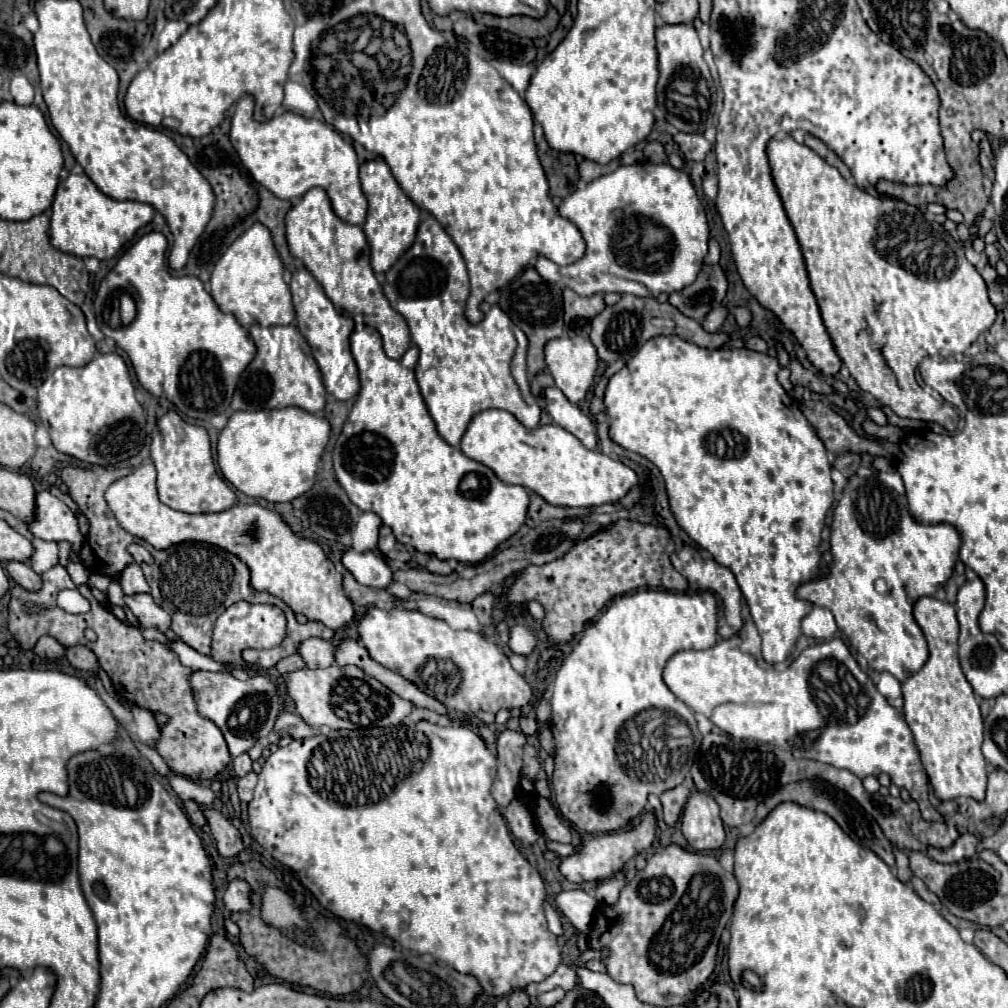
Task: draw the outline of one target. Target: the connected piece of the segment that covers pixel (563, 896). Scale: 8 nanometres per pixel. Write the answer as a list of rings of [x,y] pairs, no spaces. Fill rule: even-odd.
[[[569,890],[569,892],[557,894],[555,902],[557,902],[557,908],[565,914],[565,918],[579,932],[587,934],[587,930],[593,922],[593,912],[597,908],[597,900],[583,890]]]

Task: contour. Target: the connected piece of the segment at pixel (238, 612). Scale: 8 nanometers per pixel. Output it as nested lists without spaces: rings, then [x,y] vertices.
[[[237,602],[229,606],[215,622],[211,658],[227,666],[243,666],[241,652],[247,648],[275,648],[285,638],[285,614],[277,606]]]

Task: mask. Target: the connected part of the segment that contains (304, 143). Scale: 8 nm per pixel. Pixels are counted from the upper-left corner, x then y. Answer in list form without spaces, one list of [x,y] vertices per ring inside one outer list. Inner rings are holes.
[[[243,96],[237,106],[235,106],[235,114],[231,120],[231,144],[235,146],[241,164],[249,170],[249,174],[261,184],[265,186],[269,192],[273,192],[277,198],[283,200],[295,200],[301,198],[307,190],[319,186],[325,188],[333,210],[339,218],[343,218],[349,224],[363,224],[367,218],[367,198],[361,190],[361,182],[359,182],[359,162],[357,162],[357,154],[355,148],[343,140],[343,136],[333,130],[329,124],[319,122],[319,120],[305,120],[301,114],[295,112],[285,112],[281,116],[275,116],[269,122],[257,122],[253,120],[253,98],[251,96]]]

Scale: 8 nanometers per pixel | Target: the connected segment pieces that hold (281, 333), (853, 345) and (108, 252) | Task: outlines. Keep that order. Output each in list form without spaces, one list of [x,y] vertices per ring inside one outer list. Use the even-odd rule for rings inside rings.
[[[255,324],[249,328],[249,332],[255,340],[257,356],[241,374],[231,408],[233,410],[267,410],[267,408],[299,406],[313,414],[321,412],[325,408],[327,392],[323,386],[319,366],[301,332],[293,324],[267,326],[267,328]]]
[[[785,136],[785,138],[773,138],[767,146],[767,154],[769,154],[769,164],[771,164],[771,172],[773,172],[773,180],[777,184],[777,190],[781,194],[781,200],[783,200],[783,206],[787,210],[787,216],[795,228],[795,234],[799,238],[799,244],[801,244],[801,250],[803,250],[803,256],[805,256],[805,264],[807,264],[807,272],[809,272],[809,280],[811,280],[811,288],[817,296],[817,302],[819,302],[819,308],[821,308],[821,316],[823,316],[823,322],[831,334],[831,340],[835,344],[835,350],[837,354],[841,356],[843,364],[849,368],[851,376],[857,380],[859,388],[873,394],[881,404],[889,406],[897,416],[901,418],[911,418],[911,420],[920,420],[923,422],[934,422],[941,424],[945,430],[955,430],[957,424],[959,424],[959,414],[951,408],[951,405],[946,402],[937,402],[935,397],[927,393],[927,388],[919,386],[917,380],[915,380],[915,372],[917,364],[921,358],[925,356],[933,356],[933,354],[941,354],[941,356],[957,356],[957,354],[963,354],[977,338],[979,334],[983,334],[997,318],[997,312],[995,312],[995,306],[989,302],[989,296],[987,296],[987,286],[985,286],[985,280],[981,278],[981,274],[975,270],[973,264],[967,262],[965,254],[963,254],[963,246],[953,240],[947,230],[943,230],[941,224],[937,224],[935,220],[927,220],[925,214],[915,208],[915,206],[909,206],[905,204],[903,200],[895,200],[895,198],[883,198],[883,196],[871,196],[867,194],[865,190],[857,188],[857,186],[851,186],[841,174],[839,170],[835,170],[833,166],[829,166],[823,158],[819,158],[811,148],[807,148],[805,144],[797,144],[791,136]],[[859,334],[865,334],[867,336],[873,336],[877,334],[879,342],[883,344],[881,346],[881,356],[883,360],[879,358],[869,358],[869,356],[875,356],[875,348],[871,348],[869,344],[857,344],[857,336]]]
[[[71,174],[57,186],[51,216],[51,244],[67,254],[75,256],[95,256],[99,260],[113,258],[125,242],[129,242],[135,232],[153,220],[155,210],[149,204],[133,200],[113,200],[105,196],[89,176]]]

